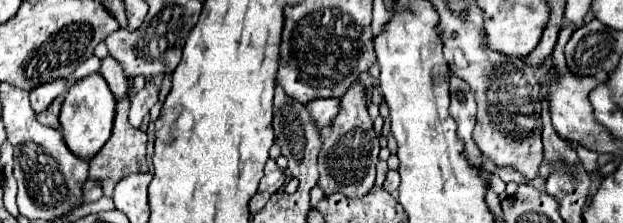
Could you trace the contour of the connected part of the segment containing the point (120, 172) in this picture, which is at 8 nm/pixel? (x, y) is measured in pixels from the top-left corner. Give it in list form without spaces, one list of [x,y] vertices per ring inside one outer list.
[[[118,100],[114,130],[110,140],[100,148],[100,152],[90,160],[90,180],[98,180],[102,184],[104,196],[114,192],[114,186],[126,176],[126,172],[148,172],[146,162],[146,134],[138,128],[130,128],[128,124],[128,100]]]

